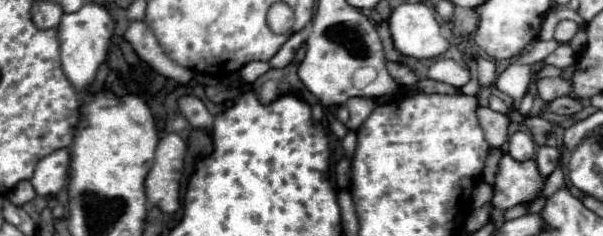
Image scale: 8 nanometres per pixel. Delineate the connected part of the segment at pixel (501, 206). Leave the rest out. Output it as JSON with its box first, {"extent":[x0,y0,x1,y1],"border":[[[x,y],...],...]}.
{"extent":[492,154,544,210],"border":[[[504,154],[500,168],[496,172],[492,206],[498,210],[508,210],[520,202],[532,202],[540,196],[544,188],[544,178],[538,172],[536,160],[518,162]]]}

